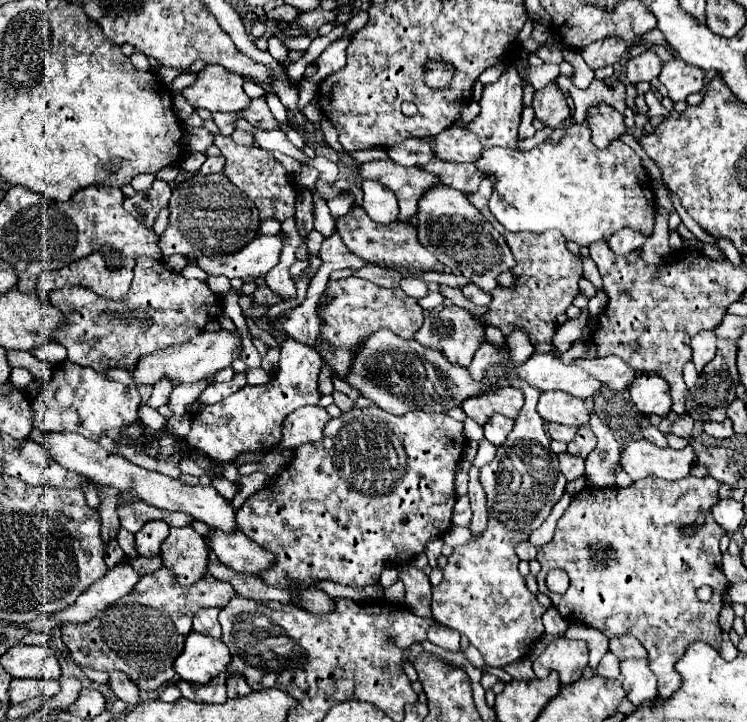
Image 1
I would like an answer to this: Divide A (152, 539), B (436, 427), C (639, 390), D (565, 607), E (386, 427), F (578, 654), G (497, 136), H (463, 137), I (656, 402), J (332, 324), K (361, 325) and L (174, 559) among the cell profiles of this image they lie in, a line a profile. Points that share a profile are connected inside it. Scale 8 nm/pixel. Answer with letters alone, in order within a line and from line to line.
A
B E
C I
D
F
G
H
J K
L

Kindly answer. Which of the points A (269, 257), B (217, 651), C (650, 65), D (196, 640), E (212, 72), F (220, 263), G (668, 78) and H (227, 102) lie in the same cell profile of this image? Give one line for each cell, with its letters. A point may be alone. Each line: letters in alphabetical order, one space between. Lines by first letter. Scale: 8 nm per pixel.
A F
B D
C
E H
G

